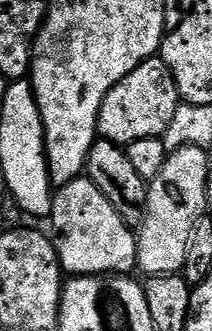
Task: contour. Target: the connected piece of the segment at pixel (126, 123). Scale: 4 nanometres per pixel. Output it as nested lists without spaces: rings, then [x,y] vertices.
[[[159,57],[148,59],[130,75],[123,77],[123,81],[116,83],[111,93],[107,93],[99,109],[97,134],[100,138],[122,145],[143,141],[143,137],[162,138],[182,102],[177,82],[169,66]]]

